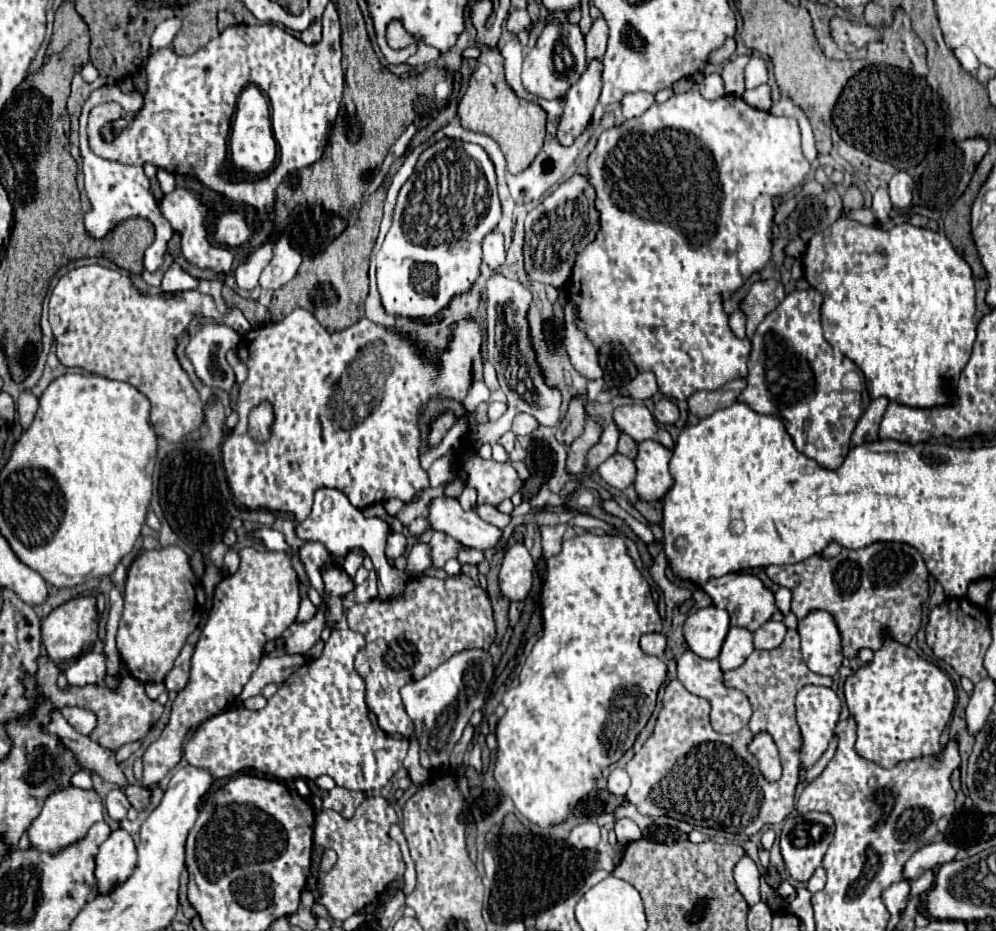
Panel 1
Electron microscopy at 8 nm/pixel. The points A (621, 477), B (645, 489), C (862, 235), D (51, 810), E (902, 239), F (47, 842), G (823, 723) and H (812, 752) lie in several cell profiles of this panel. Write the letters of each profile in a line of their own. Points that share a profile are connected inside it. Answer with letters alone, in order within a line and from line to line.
A
B
C E
D F
G H

